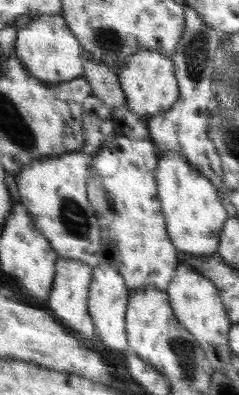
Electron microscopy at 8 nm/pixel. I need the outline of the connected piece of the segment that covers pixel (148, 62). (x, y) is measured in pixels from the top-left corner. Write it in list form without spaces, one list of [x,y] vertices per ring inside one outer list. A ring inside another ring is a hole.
[[[146,50],[130,56],[118,73],[120,87],[126,96],[126,106],[138,116],[152,117],[168,112],[180,99],[176,62],[156,50]]]

